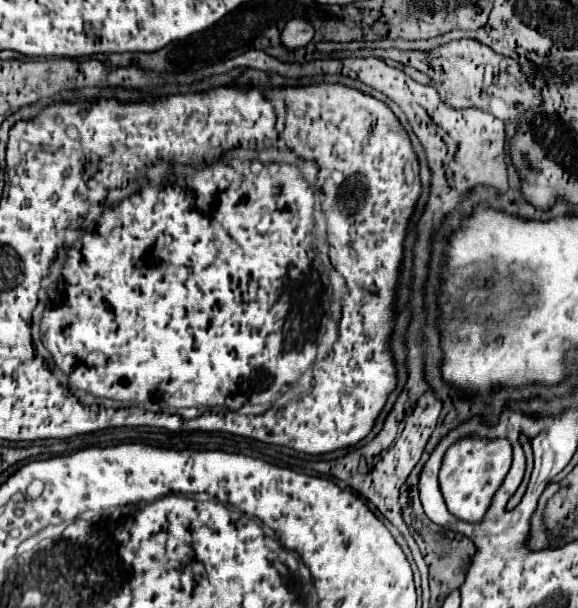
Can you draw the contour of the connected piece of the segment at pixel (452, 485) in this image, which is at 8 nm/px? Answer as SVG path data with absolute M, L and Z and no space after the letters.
M471 437L451 445L449 451L445 453L439 473L441 493L445 497L449 511L461 521L481 523L497 493L497 487L501 487L505 475L509 473L509 467L511 467L511 443L507 439L483 441Z

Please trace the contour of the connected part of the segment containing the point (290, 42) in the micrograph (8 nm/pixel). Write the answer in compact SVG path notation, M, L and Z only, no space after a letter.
M291 19L285 29L281 31L281 43L287 49L301 49L313 39L313 27L311 23L303 19Z

